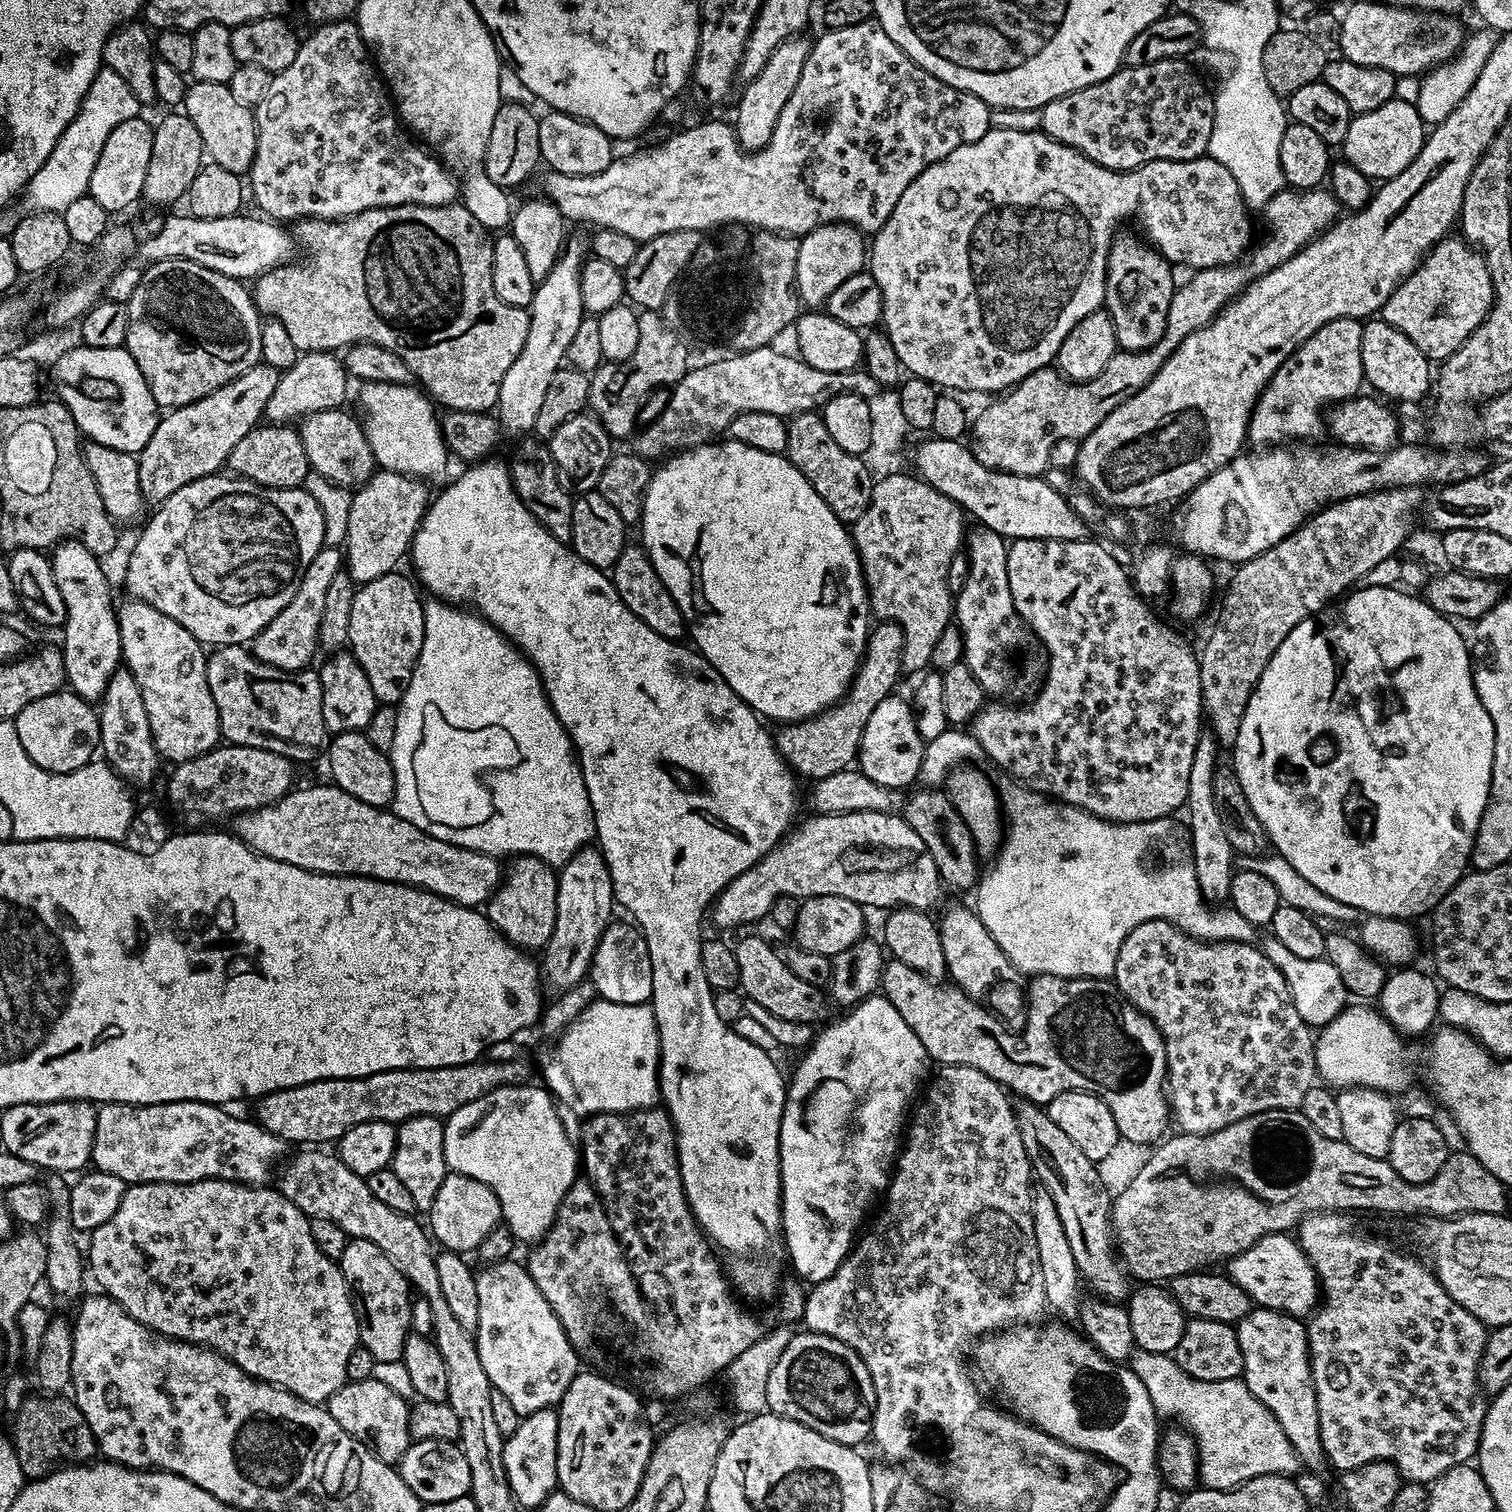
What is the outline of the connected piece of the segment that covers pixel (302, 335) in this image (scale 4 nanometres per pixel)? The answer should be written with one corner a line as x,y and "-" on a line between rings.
453,202
443,204
442,206
422,206
421,204
403,204
402,206
390,206
389,208
371,208
362,214
354,214
347,216
344,220
297,220
291,225
290,231
294,237
295,243
300,244
304,248
308,248
308,264
296,264
297,262
289,262
280,264
277,268
271,268
268,272
262,273
261,276
255,277
254,299
256,307
260,309
265,317
282,322
282,326
286,326
286,334
290,334
290,342
293,349
297,353
306,352
336,352
349,348
352,344
361,344
362,342
371,342
378,346
386,346
386,350
394,350
394,354
398,354
398,358
402,358
402,362
406,362
406,366
412,371
413,377
422,385
423,391
437,405
445,404
443,407
455,412
488,412
495,409
498,402
498,390
502,386
502,378
506,378
506,372
510,370
510,366
514,366
514,358
518,358
518,354
522,354
522,346
526,346
526,334
528,333
528,312
523,308
515,308
509,304
504,304
502,298
498,298
498,294
494,294
494,278
492,277
492,242
493,237
490,235
489,229
482,226
482,222
478,222
478,218
474,218
474,214
470,214
470,210
464,207
463,203

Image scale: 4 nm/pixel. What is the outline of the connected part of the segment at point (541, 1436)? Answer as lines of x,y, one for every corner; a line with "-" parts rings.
543,1408
521,1419
518,1430
514,1430
514,1434
504,1441
504,1469
512,1497
521,1509
539,1509
542,1501
557,1491
558,1418
553,1409

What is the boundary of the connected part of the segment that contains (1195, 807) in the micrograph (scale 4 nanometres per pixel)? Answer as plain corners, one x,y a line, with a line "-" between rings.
1210,732
1201,733
1198,746
1195,747
1194,761
1190,770
1186,813
1190,820
1192,834
1192,853
1190,859
1195,867
1195,878
1205,901
1210,904
1222,904
1228,900
1230,882
1234,875
1234,853
1230,840
1222,829
1222,820
1214,806
1213,778
1216,775
1218,761
1216,758
1220,745

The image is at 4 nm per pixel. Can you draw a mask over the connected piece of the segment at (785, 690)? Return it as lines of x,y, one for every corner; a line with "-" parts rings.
724,438
719,442
700,444
697,448
669,455
660,466
660,469
657,467
653,471
652,481
648,483
638,525
641,536
639,539
658,578
662,578
665,590
674,598
678,610
690,625
690,640
691,636
693,640
691,643
710,662
710,666
718,670
730,690
734,690
738,698
742,698
757,714
769,721
809,720
832,707
848,691
856,669
860,667
860,659
867,649
870,631
868,591
864,585
860,554
844,521
838,519
834,510
830,510
830,506
822,502
822,498
818,498
814,486
806,482
804,475
789,462
787,455
778,452
754,450
754,446

